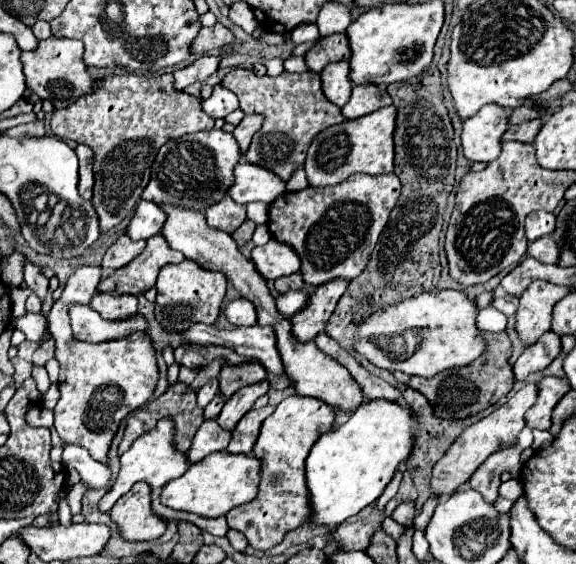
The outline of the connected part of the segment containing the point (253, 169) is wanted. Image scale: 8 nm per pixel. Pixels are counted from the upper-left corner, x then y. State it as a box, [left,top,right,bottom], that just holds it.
[229,160,287,204]

